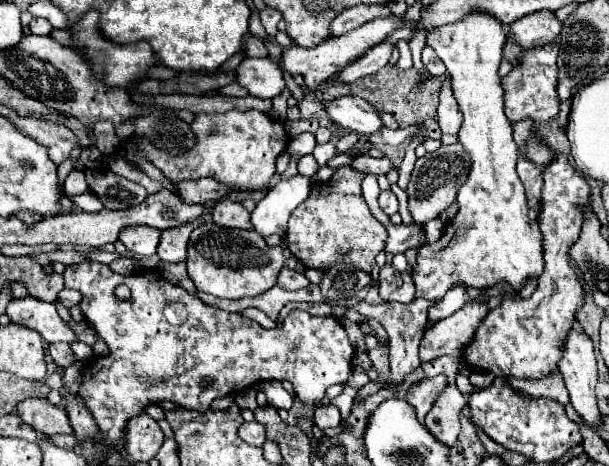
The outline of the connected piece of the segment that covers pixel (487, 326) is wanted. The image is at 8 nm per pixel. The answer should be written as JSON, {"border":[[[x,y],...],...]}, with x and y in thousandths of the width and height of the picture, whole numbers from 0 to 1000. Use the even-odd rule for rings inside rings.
{"border":[[[916,335],[910,339],[910,348],[897,361],[893,369],[893,403],[890,403],[890,455],[883,468],[890,506],[893,506],[893,588],[883,601],[880,622],[874,627],[870,639],[857,639],[857,635],[834,635],[834,631],[821,631],[821,657],[805,665],[801,678],[788,691],[782,721],[775,730],[775,738],[762,751],[762,777],[768,785],[778,785],[785,794],[798,794],[798,798],[811,798],[814,807],[828,803],[828,807],[847,807],[847,811],[897,811],[916,781],[920,768],[920,738],[926,734],[926,721],[933,717],[933,708],[943,700],[946,687],[946,670],[956,657],[959,644],[959,622],[946,597],[946,584],[936,575],[936,558],[933,558],[933,532],[943,524],[943,515],[952,502],[952,485],[956,485],[956,459],[949,455],[949,438],[966,438],[966,421],[969,421],[969,403],[962,395],[962,386],[933,352],[929,335]]]}

